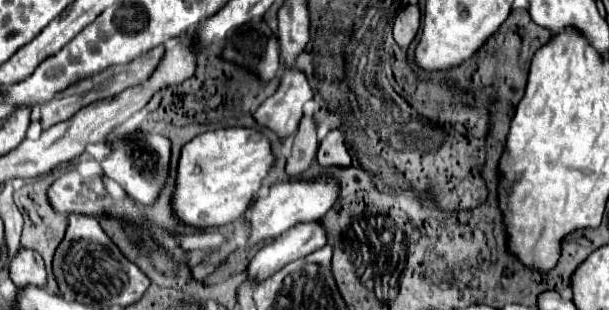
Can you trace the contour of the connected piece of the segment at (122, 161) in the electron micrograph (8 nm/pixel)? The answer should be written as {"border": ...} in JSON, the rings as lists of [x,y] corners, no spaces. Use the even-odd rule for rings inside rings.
{"border":[[[135,131],[129,135],[117,135],[109,141],[111,153],[101,161],[101,171],[103,177],[117,181],[123,191],[137,201],[139,205],[151,207],[155,205],[167,175],[169,175],[169,163],[171,163],[171,141],[165,135],[157,133],[145,133],[145,131]]]}

